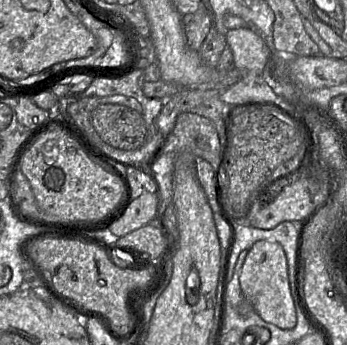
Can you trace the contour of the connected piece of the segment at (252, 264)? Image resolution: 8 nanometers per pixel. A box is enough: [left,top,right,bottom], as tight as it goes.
[240,240,297,329]

